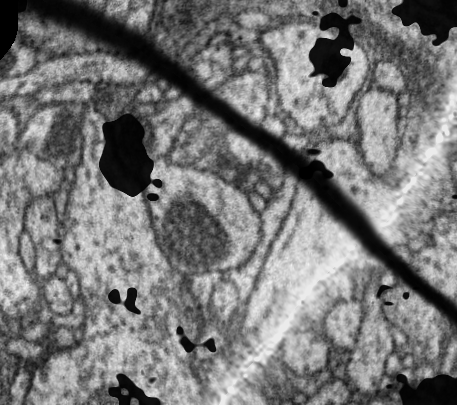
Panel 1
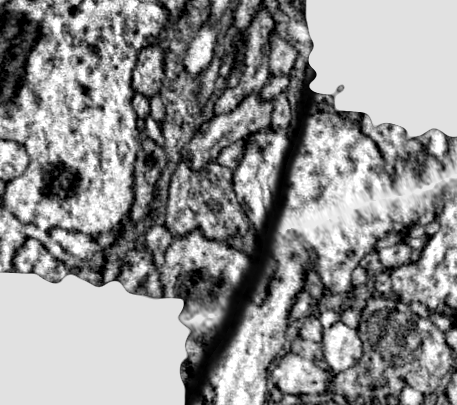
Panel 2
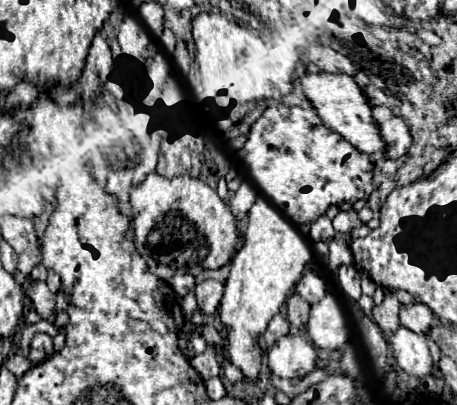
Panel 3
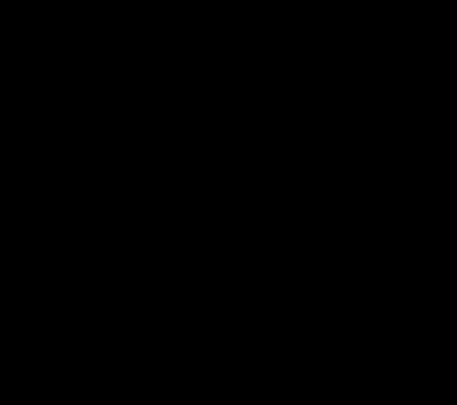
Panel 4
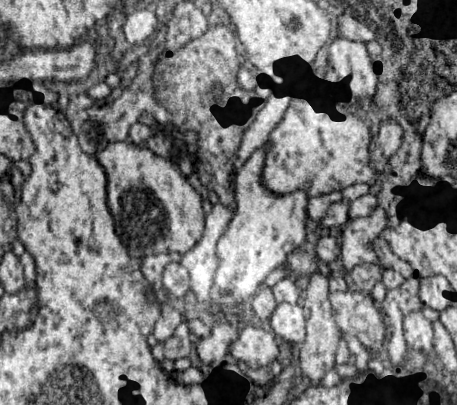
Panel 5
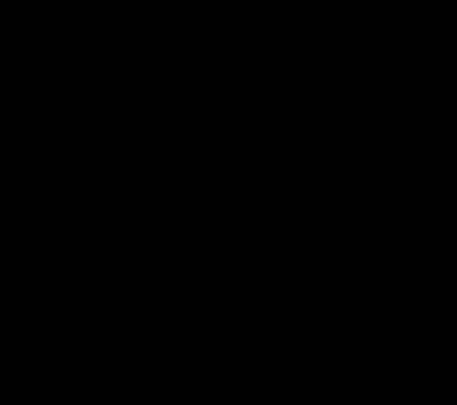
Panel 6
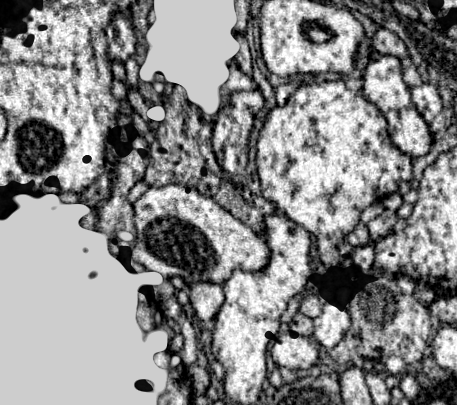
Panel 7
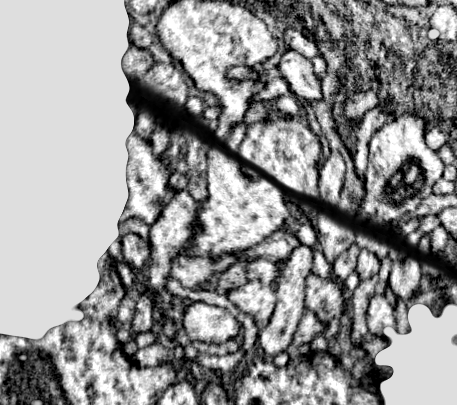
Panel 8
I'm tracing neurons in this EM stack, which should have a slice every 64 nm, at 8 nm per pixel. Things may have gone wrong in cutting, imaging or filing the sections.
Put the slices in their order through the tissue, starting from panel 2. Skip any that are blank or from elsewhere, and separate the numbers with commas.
2, 7, 3, 1, 5, 8

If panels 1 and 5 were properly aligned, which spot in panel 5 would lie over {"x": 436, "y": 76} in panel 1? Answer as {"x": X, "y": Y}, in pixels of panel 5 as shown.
{"x": 402, "y": 33}

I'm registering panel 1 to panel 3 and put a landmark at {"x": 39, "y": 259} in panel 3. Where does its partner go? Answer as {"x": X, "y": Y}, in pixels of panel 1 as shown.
{"x": 59, "y": 260}

